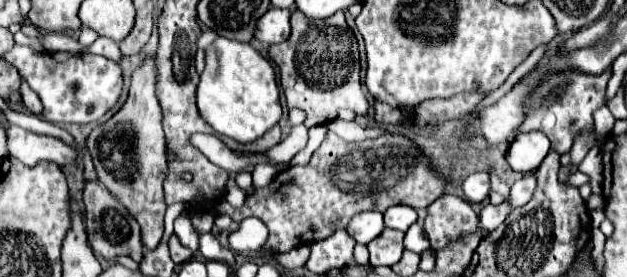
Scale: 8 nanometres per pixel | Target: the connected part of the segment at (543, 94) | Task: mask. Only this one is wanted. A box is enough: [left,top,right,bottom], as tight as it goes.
[518,70,610,154]

